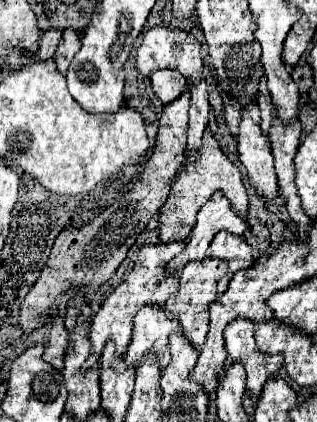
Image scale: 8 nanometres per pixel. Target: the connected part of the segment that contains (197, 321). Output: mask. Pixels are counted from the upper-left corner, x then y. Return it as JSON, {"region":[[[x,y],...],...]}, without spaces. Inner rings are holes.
{"region":[[[204,258],[200,262],[190,262],[180,274],[178,293],[166,302],[166,316],[184,316],[184,336],[194,348],[202,348],[208,332],[208,304],[216,298],[216,284],[226,274],[228,266],[216,258]]]}

